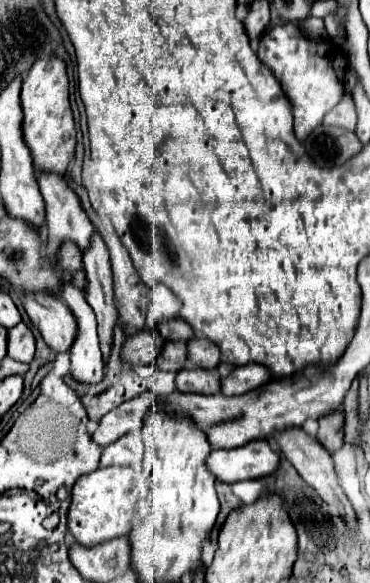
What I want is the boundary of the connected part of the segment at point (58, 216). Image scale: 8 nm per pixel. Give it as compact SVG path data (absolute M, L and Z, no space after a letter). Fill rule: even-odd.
M38 173L38 187L40 193L44 197L46 203L46 233L48 233L48 253L54 255L58 251L58 247L62 245L62 241L70 239L74 241L82 251L88 249L90 245L90 237L94 233L94 227L86 215L86 211L82 209L82 203L78 199L78 195L70 189L68 179L64 175L56 175L56 173Z

